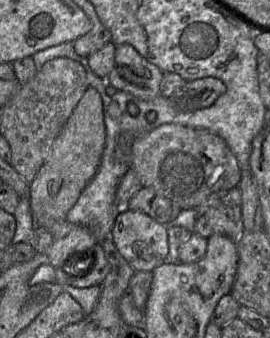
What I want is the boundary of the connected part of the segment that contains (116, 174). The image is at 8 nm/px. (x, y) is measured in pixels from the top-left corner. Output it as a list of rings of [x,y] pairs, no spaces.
[[[85,68],[85,71],[89,87],[95,88],[99,92],[102,98],[106,139],[105,139],[103,153],[101,156],[101,162],[98,166],[95,175],[89,181],[86,187],[82,190],[76,203],[67,213],[66,219],[71,223],[85,226],[86,228],[89,229],[89,231],[93,234],[93,236],[96,238],[98,242],[102,242],[112,232],[112,227],[114,225],[116,217],[118,216],[119,213],[121,213],[118,211],[118,207],[116,205],[116,191],[120,179],[127,173],[129,169],[130,145],[135,138],[138,138],[148,133],[149,131],[158,126],[152,126],[150,122],[150,121],[155,121],[156,113],[150,111],[143,113],[137,107],[138,100],[132,100],[129,101],[128,103],[128,112],[132,116],[129,116],[126,113],[124,113],[119,117],[116,117],[117,119],[114,119],[112,116],[110,116],[109,114],[110,104],[117,103],[118,107],[120,106],[119,102],[116,102],[111,97],[116,92],[116,89],[112,86],[109,86],[108,76],[101,78],[96,74],[94,74],[90,68]]]

